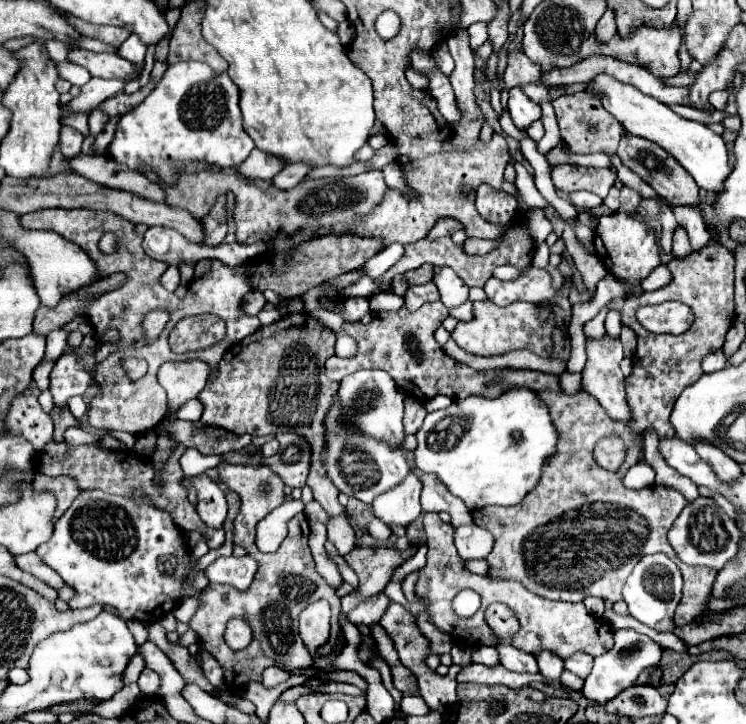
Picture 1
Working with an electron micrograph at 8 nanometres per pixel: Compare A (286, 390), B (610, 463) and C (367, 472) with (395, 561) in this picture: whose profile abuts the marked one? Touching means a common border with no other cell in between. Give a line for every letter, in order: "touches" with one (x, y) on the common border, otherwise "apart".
A: touches (351, 550)
B: apart
C: apart

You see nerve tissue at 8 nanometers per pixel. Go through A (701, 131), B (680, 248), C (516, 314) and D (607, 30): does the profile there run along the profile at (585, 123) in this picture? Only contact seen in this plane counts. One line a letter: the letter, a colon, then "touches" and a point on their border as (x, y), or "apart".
A: touches (609, 111)
B: apart
C: apart
D: apart

